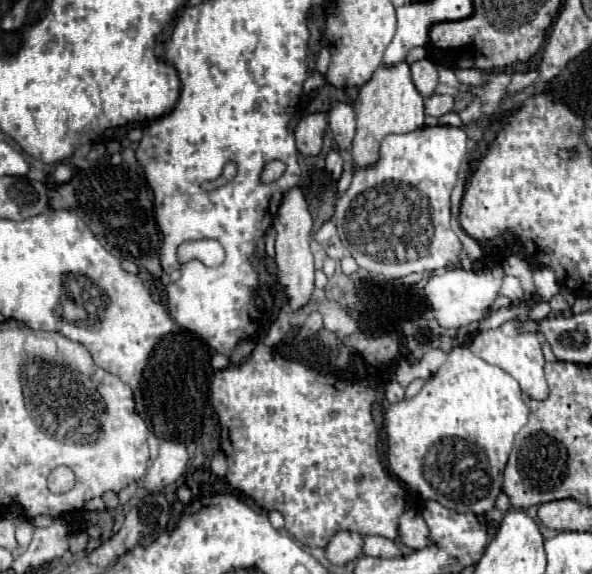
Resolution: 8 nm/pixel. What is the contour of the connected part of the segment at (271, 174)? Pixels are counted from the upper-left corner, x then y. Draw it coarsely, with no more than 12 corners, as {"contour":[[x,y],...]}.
{"contour":[[268,163],[264,167],[264,181],[276,181],[286,165]]}

